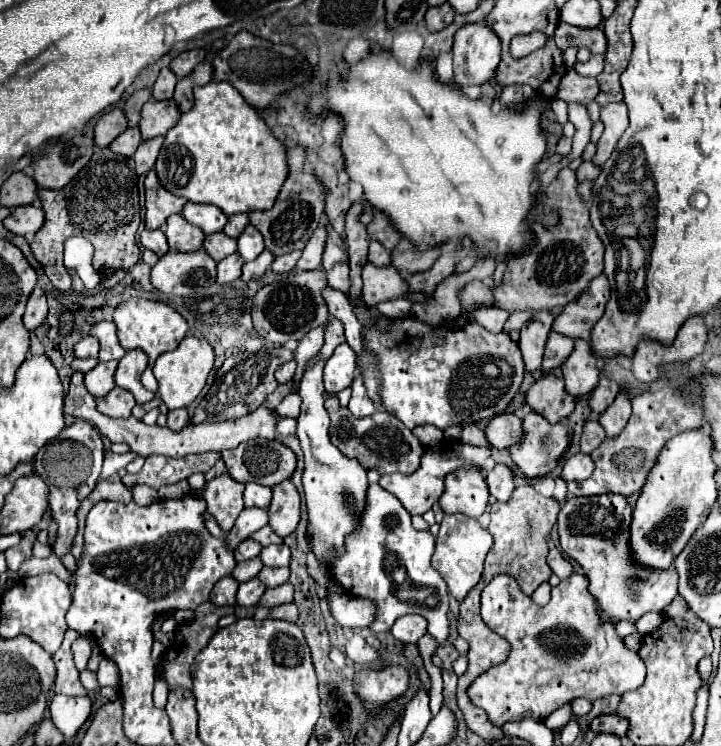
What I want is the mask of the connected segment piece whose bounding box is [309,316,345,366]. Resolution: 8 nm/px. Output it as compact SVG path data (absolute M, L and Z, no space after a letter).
M331 316L329 322L327 322L327 326L325 326L325 344L323 344L319 356L315 356L315 358L309 362L309 366L313 366L321 356L327 356L327 358L329 358L329 356L333 354L333 350L335 350L341 342L345 342L343 324L341 324L341 320L337 320L335 316Z

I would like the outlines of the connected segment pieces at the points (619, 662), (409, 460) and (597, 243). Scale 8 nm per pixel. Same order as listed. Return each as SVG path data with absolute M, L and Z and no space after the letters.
M577 572L551 588L551 600L545 606L537 606L529 596L525 596L519 584L509 580L507 574L497 574L481 594L481 616L493 632L503 634L503 638L511 644L509 658L503 664L479 674L467 688L471 704L483 708L495 726L523 718L543 722L553 710L561 708L573 698L595 700L609 694L623 696L629 690L637 690L645 682L645 664L641 656L623 644L623 638L615 632L613 624L607 622L605 628L597 614L597 602L587 590L585 576Z
M333 394L325 400L325 410L329 412L329 418L331 418L331 426L329 426L331 442L347 458L355 458L365 470L377 468L379 474L393 474L393 472L409 474L409 472L415 472L419 468L423 446L411 434L411 430L405 428L401 424L401 420L397 420L393 414L389 414L385 410L377 410L371 416L355 418L349 412L349 408L341 408L337 394Z
M565 168L557 174L555 182L547 188L547 200L553 200L561 208L561 224L541 232L537 236L537 248L517 256L517 260L507 262L503 284L493 288L495 302L499 308L509 312L517 310L551 310L555 306L567 306L577 296L581 296L589 282L603 272L603 252L605 246L597 236L589 220L589 206L577 192L577 176L573 170Z

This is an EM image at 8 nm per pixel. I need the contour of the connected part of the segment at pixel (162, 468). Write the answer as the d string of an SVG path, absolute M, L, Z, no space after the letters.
M217 452L189 454L189 456L177 458L177 460L153 454L149 458L145 458L143 470L135 476L127 474L123 478L123 484L129 488L135 484L147 484L147 486L159 490L163 484L175 484L183 478L189 478L195 472L207 472L219 458L221 458L221 454L217 454Z

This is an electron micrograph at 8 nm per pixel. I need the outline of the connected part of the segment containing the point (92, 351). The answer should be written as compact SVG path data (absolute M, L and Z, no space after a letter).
M85 336L73 346L75 358L97 358L97 352L99 352L99 344L97 340L93 340L93 336Z

